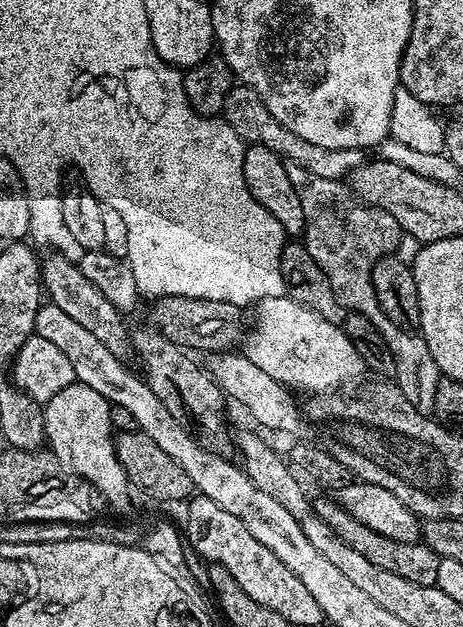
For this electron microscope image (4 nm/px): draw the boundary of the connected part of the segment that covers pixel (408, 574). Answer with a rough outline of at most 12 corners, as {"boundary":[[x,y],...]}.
{"boundary":[[330,495],[315,512],[373,566],[435,585],[441,558],[428,544],[393,542],[361,526]]}

